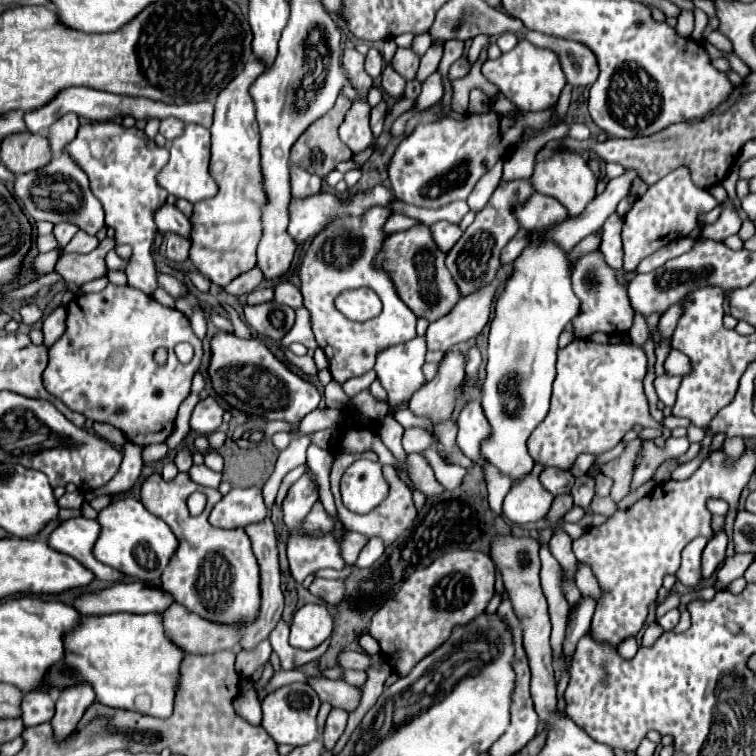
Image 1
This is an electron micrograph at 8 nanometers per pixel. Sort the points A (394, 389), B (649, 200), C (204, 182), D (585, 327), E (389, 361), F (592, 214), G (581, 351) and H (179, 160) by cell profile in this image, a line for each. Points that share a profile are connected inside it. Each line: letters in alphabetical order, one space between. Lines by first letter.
A E
B
C H
D
F
G

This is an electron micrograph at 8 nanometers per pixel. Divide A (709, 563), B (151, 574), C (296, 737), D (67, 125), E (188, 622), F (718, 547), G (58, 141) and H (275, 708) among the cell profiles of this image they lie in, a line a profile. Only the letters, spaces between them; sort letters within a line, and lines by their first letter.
A F
B
C H
D G
E

